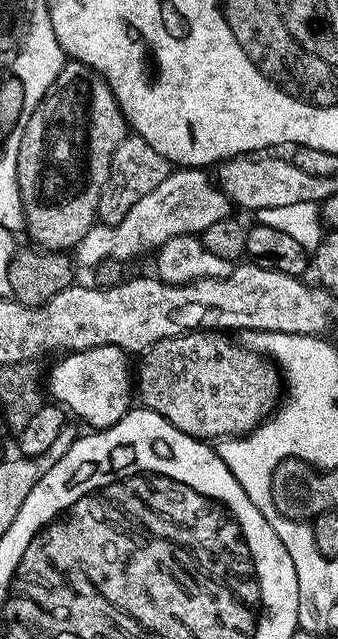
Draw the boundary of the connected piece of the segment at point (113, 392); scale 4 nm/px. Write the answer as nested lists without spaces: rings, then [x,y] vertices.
[[[100,345],[83,351],[71,351],[63,354],[62,359],[51,371],[48,371],[48,395],[55,404],[64,405],[71,416],[79,415],[89,426],[94,429],[111,427],[116,421],[122,420],[126,412],[131,410],[130,391],[132,395],[132,363],[128,360],[127,352],[116,345]]]

